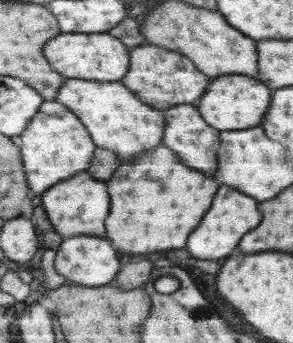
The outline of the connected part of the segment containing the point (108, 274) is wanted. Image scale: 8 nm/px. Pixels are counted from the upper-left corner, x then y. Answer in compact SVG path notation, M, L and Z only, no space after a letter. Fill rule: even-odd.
M81 235L75 238L64 239L58 249L56 268L61 275L68 277L70 283L79 283L89 287L99 287L113 283L123 269L118 251L113 243L105 238L93 235Z

